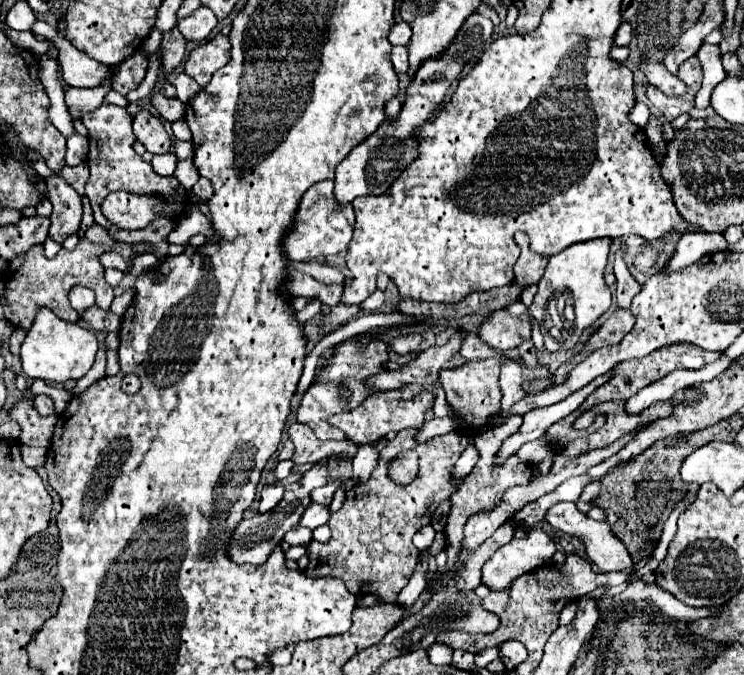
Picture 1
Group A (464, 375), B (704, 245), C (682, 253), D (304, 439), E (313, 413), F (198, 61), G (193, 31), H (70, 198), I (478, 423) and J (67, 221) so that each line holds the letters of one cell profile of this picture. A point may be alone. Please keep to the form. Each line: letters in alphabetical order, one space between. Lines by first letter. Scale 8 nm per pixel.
A I
B C
D
E
F
G
H J

